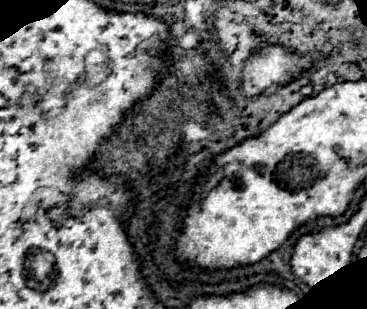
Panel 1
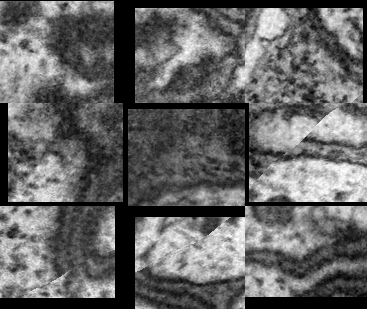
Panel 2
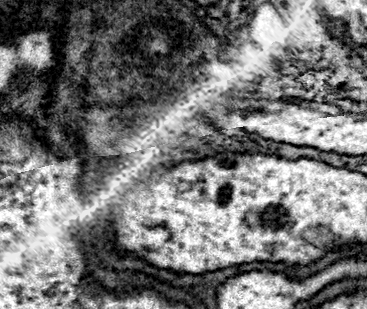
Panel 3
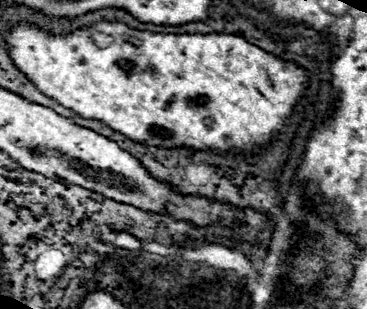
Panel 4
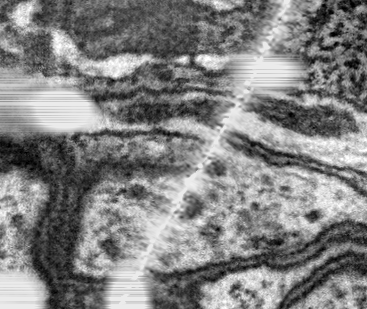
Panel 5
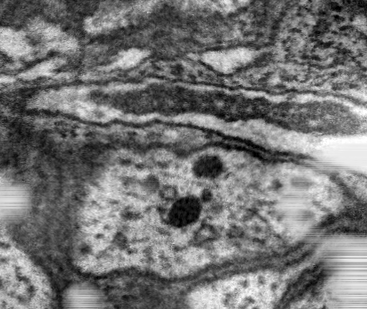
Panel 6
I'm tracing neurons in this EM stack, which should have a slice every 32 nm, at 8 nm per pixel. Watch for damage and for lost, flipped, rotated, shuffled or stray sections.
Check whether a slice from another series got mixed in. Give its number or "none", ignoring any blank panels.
none

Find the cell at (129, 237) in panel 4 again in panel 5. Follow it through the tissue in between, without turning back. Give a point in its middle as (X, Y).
(215, 63)

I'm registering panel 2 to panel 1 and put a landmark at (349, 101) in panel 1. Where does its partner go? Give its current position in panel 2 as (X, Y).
(356, 183)

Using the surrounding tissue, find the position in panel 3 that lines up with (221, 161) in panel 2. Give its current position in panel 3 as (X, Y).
(237, 136)

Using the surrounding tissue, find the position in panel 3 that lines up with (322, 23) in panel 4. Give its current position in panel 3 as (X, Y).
(103, 307)

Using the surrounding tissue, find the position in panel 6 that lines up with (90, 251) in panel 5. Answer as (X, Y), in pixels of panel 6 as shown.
(99, 245)

